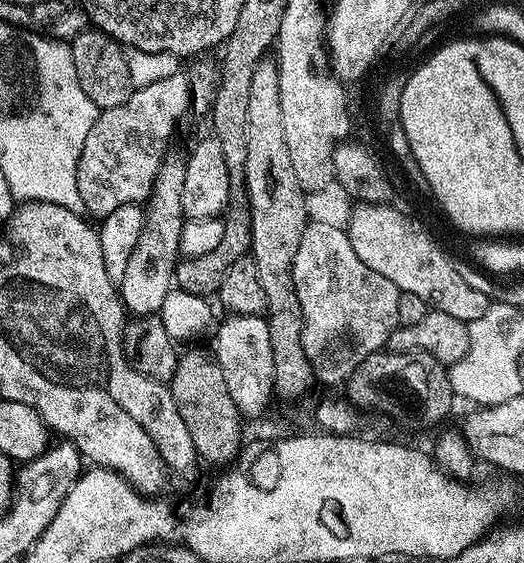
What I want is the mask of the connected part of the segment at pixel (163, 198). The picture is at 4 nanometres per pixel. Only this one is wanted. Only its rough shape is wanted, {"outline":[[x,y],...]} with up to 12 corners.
{"outline":[[160,173],[117,289],[158,315],[173,289],[182,173]]}

